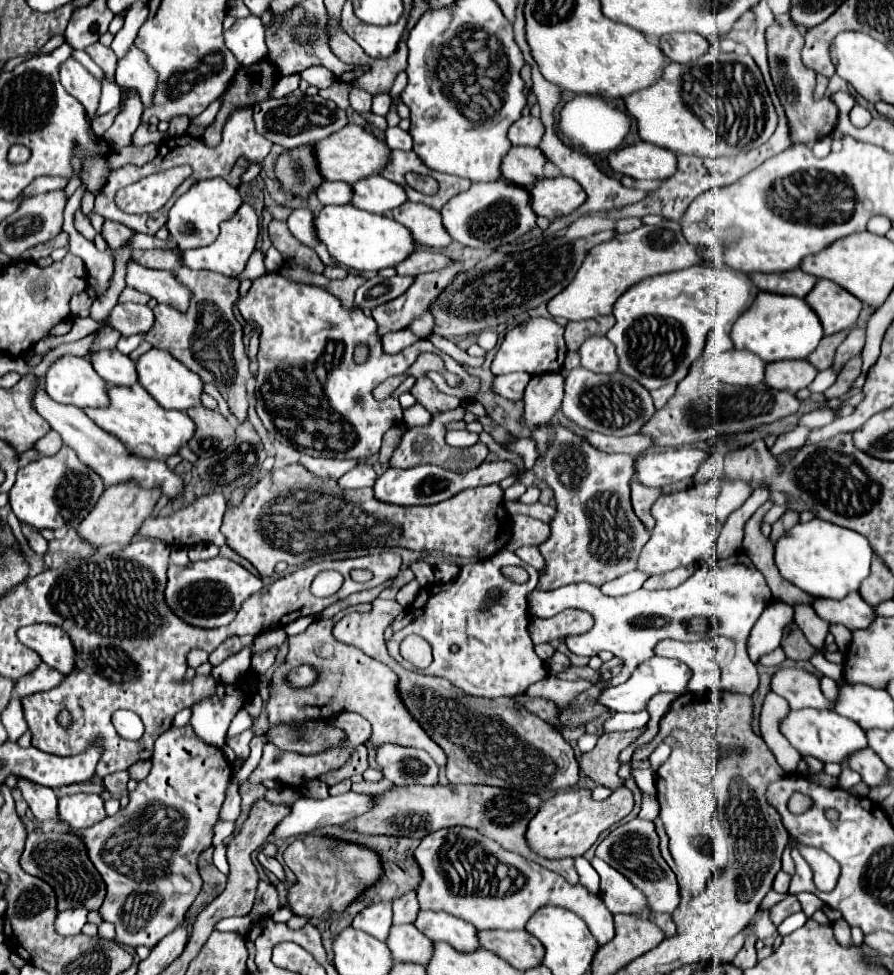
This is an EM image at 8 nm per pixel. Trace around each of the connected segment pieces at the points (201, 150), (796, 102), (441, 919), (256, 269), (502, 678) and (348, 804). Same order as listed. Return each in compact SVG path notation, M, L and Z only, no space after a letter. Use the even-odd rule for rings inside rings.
M244 109L244 111L236 111L236 113L230 115L230 119L228 119L226 125L224 125L224 131L222 131L222 143L220 143L218 147L214 147L214 149L206 147L200 139L190 137L190 135L170 137L170 139L166 139L166 141L160 145L158 155L156 155L154 161L150 161L150 163L146 163L146 165L142 165L142 167L126 165L126 167L120 167L120 169L112 171L110 177L108 177L108 183L106 183L104 193L95 198L92 213L102 215L104 219L120 221L120 223L128 225L128 227L134 229L134 231L146 233L146 235L156 235L156 231L158 231L160 227L166 225L166 219L168 219L168 211L170 211L170 207L172 207L178 197L184 195L192 185L196 185L198 181L204 181L204 179L222 177L222 179L226 179L228 183L232 183L232 185L236 187L236 185L240 183L240 175L244 173L246 165L248 165L250 161L264 161L264 157L270 153L270 149L272 149L272 143L270 143L268 139L264 139L262 135L258 135L256 129L254 129L252 111L246 111L246 109ZM238 157L240 157L240 165L238 165ZM176 165L192 165L194 173L192 173L190 179L184 181L184 185L182 185L180 189L176 189L174 197L172 197L172 199L170 199L160 211L150 213L150 215L126 215L126 213L122 213L120 209L116 209L116 205L114 205L114 201L112 201L114 191L118 191L120 187L128 185L128 181L138 181L138 179L142 179L142 177L146 177L146 175L160 173L160 171L166 171L166 169L170 169L170 167L176 167Z
M770 25L766 29L766 43L768 43L770 73L772 73L778 97L790 119L792 141L808 143L808 141L816 141L816 139L828 135L836 125L838 113L814 113L812 93L814 93L816 73L812 69L808 69L800 59L800 51L804 47L804 35L800 33L800 29L796 25Z
M420 911L414 925L428 939L444 941L444 943L452 945L456 951L470 953L470 951L480 949L478 929L458 917L444 913L444 911Z
M256 249L254 255L250 255L250 261L248 261L246 269L242 271L242 275L238 279L252 279L254 281L262 273L264 273L264 255L262 255L260 249Z
M504 549L502 553L490 557L488 561L478 561L464 565L454 581L448 583L432 583L420 589L416 601L410 605L410 611L416 615L414 623L406 625L402 631L394 633L388 641L388 653L406 669L444 677L464 693L472 697L514 697L522 695L532 683L544 679L548 675L544 661L534 653L534 643L528 635L528 603L526 595L538 585L538 571L524 563L516 553ZM504 565L520 565L530 573L530 579L522 585L512 583L500 573ZM490 587L502 587L502 603L494 603L486 611L478 611L482 607L482 599L486 599L486 591ZM416 633L424 637L434 653L434 661L426 669L418 669L412 663L404 661L400 655L400 643L406 635ZM450 645L458 645L460 653L450 653Z
M348 791L344 795L338 797L326 797L326 799L308 799L302 797L292 805L292 811L288 817L284 817L276 827L274 833L276 837L290 837L290 835L304 835L328 825L336 825L336 823L346 823L366 811L370 811L370 807L374 807L374 803L378 803L378 793L356 793L356 791Z

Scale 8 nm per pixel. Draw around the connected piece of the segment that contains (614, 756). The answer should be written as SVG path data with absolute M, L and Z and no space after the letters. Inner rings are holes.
M640 731L602 735L594 751L578 759L580 771L610 791L614 791L616 787L622 787L624 779L618 775L618 767L620 767L618 755L638 737L638 733Z

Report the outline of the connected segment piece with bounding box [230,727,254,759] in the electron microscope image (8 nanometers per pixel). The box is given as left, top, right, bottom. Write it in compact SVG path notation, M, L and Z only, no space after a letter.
M250 727L250 729L246 729L244 733L240 733L238 737L234 737L234 739L230 739L230 747L234 749L234 753L238 755L238 757L248 757L248 743L252 741L252 737L254 737L254 729Z

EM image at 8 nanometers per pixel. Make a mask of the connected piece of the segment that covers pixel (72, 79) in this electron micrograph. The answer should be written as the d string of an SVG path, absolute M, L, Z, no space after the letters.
M74 57L62 63L60 81L64 89L82 103L88 117L94 117L100 101L101 81L92 77Z

